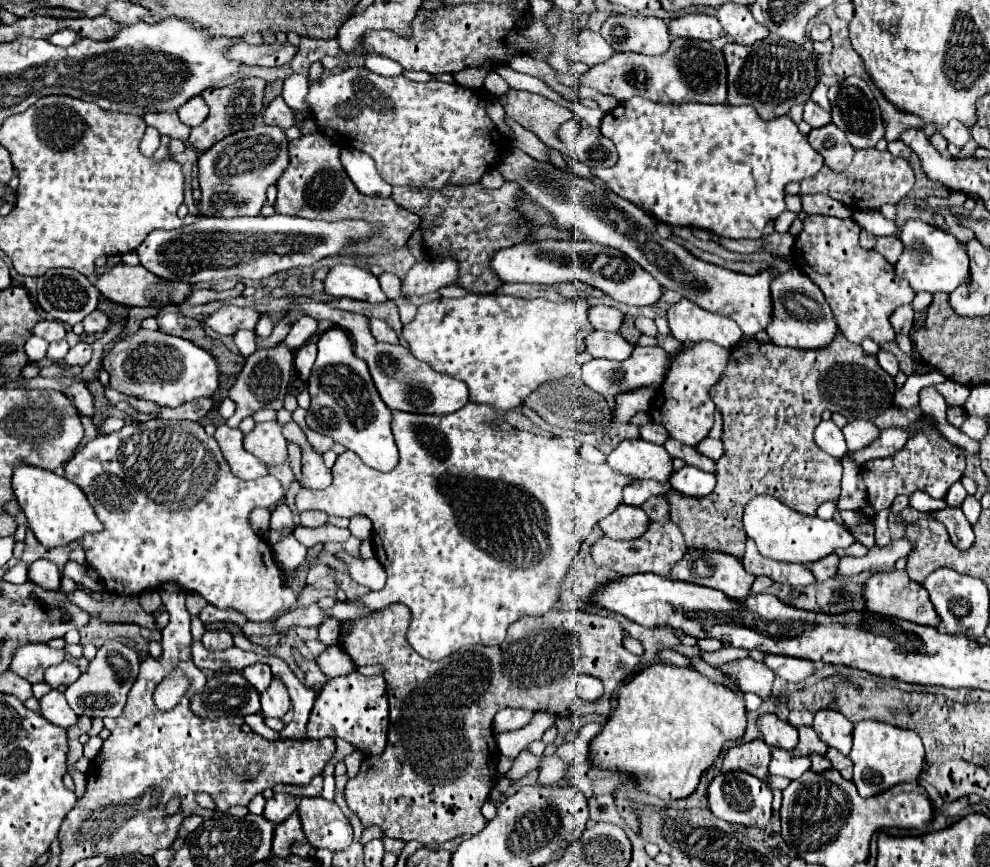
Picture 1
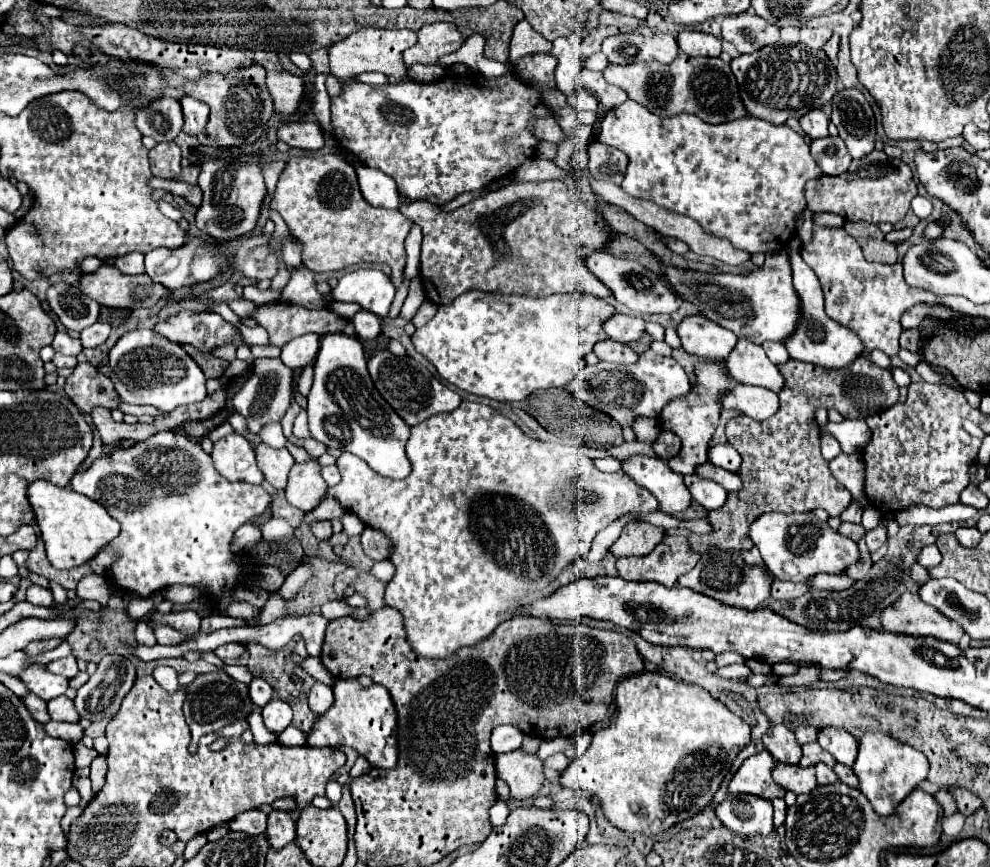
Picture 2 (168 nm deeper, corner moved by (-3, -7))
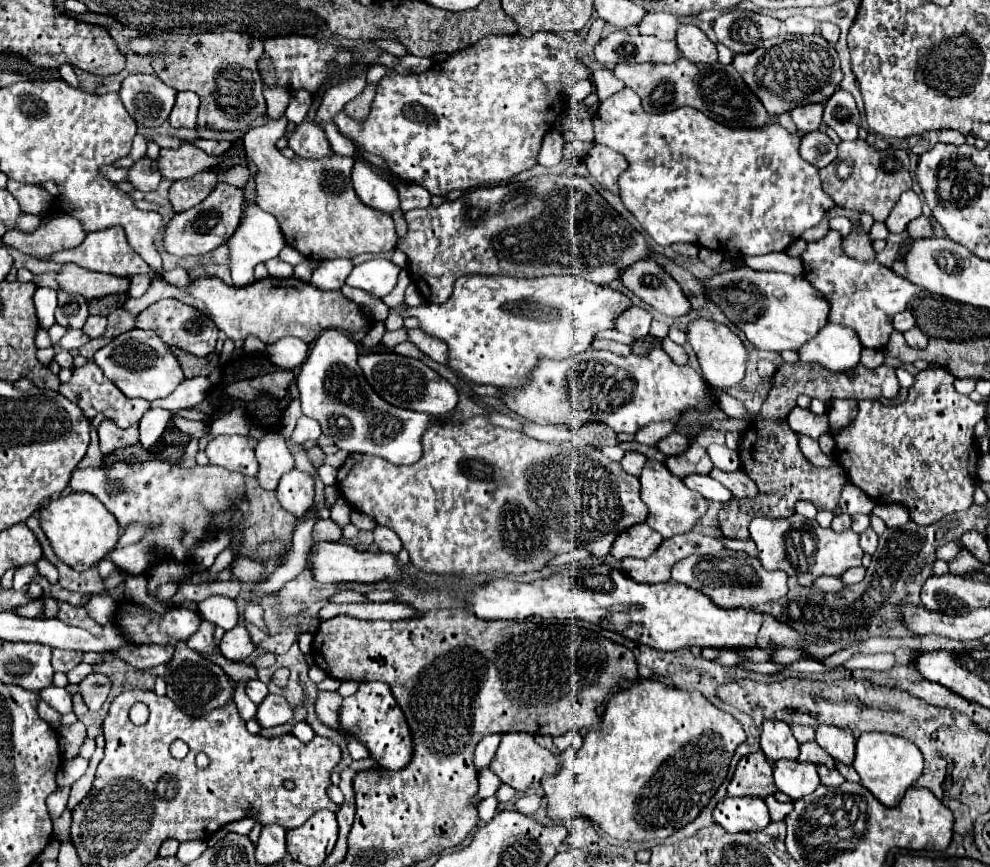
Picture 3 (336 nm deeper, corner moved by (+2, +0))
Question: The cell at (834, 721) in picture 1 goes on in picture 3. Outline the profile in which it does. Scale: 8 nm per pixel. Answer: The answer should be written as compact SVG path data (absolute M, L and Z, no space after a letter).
M818 726L816 728L816 742L836 760L846 766L854 762L854 748L856 740L848 730L834 728L834 726Z

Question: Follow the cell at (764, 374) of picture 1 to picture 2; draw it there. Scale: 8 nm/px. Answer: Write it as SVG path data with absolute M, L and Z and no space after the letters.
M789 359L787 363L777 365L777 369L785 379L783 389L777 393L779 403L781 403L779 411L767 421L755 421L755 419L739 415L727 423L727 431L725 431L727 441L739 451L739 455L743 459L743 463L737 471L737 475L743 481L743 489L739 489L739 493L729 493L723 507L715 509L715 511L707 511L707 519L711 523L709 533L705 533L705 535L691 533L689 535L689 545L697 553L707 553L711 547L717 547L719 551L729 551L729 553L751 549L751 539L749 539L747 529L759 515L763 515L767 511L807 513L817 507L823 507L831 517L839 517L839 513L851 503L851 493L847 493L847 489L843 489L843 485L839 485L839 481L835 481L835 477L829 469L829 463L821 457L819 439L809 439L809 435L819 437L815 411L819 407L825 407L825 409L833 407L847 419L865 419L869 415L881 413L883 409L889 409L899 399L899 387L895 385L891 371L881 369L871 361L859 365L859 389L857 389L857 361L847 365L847 369L823 369L817 365L807 365L803 361Z

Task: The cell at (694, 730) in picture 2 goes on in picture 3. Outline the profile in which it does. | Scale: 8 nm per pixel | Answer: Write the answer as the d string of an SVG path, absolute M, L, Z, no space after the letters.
M636 680L610 698L602 714L602 726L588 732L578 750L568 748L562 752L558 774L540 782L546 814L552 820L568 820L576 816L588 818L620 842L664 840L696 820L726 780L734 750L744 740L746 734L740 722L728 712L718 710L700 692L678 690L658 680Z

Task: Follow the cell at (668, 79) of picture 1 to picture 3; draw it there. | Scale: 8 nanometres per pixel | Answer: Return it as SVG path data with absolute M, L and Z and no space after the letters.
M678 58L674 64L618 64L614 76L632 88L640 98L646 112L664 114L682 106L692 106L702 110L708 118L730 128L762 128L776 124L778 120L766 114L762 102L746 86L742 76L734 66L724 66L720 62L712 64L694 64L686 58Z

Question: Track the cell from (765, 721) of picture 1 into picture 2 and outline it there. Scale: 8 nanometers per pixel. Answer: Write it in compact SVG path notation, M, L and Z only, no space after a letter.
M771 725L763 735L763 745L777 761L799 763L801 759L801 747L797 745L793 731L785 725Z

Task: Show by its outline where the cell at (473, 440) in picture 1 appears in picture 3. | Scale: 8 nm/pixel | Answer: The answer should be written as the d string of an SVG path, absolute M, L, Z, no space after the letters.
M474 416L462 426L454 424L438 424L432 422L422 438L424 454L422 458L412 464L412 466L394 466L386 460L376 456L366 456L366 454L350 454L346 462L338 470L338 480L336 486L348 500L348 504L368 516L374 516L380 526L386 526L398 534L402 540L404 548L410 552L410 562L424 570L424 572L436 572L436 574L464 574L472 576L478 572L506 572L506 574L524 574L532 570L540 570L548 564L550 558L570 552L574 548L584 548L592 554L592 558L604 558L610 554L610 546L614 544L614 538L622 534L622 530L628 530L628 526L636 526L646 522L646 506L640 500L640 480L636 476L630 476L628 472L622 470L618 462L612 462L606 458L598 448L594 446L572 446L570 442L540 442L534 440L522 432L516 430L506 430L500 426L492 426L488 422L488 416Z

